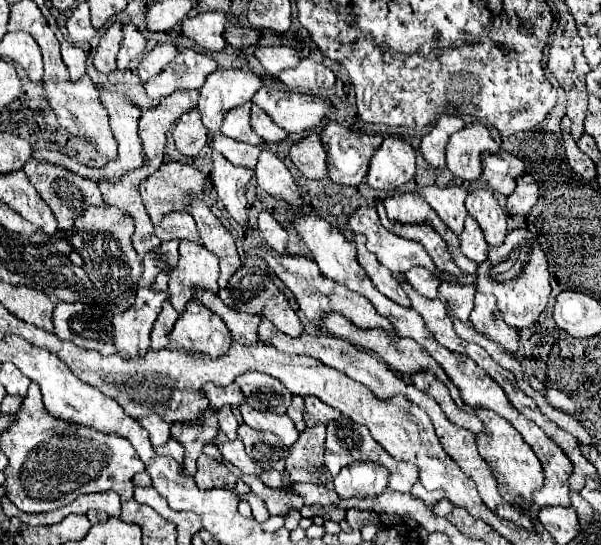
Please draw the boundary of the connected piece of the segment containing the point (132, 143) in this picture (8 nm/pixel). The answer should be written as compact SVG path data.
M100 91L100 99L102 99L102 103L104 103L104 107L108 109L108 113L110 113L110 127L112 127L112 133L114 133L114 137L118 137L118 159L116 161L110 161L108 163L108 167L104 167L104 169L88 169L88 167L84 167L84 165L80 165L78 161L72 161L72 159L68 159L66 155L62 155L62 153L56 153L56 151L42 151L42 149L36 149L34 151L34 155L32 157L40 157L40 159L48 159L48 161L52 161L52 163L64 163L64 167L68 167L70 171L76 171L78 175L84 175L84 177L88 177L88 179L100 179L100 175L122 175L124 171L128 171L128 169L136 169L136 167L140 167L140 163L144 163L144 155L142 155L142 151L140 151L140 135L138 135L138 119L140 119L140 109L136 107L136 105L132 105L122 93L116 93L116 91Z

